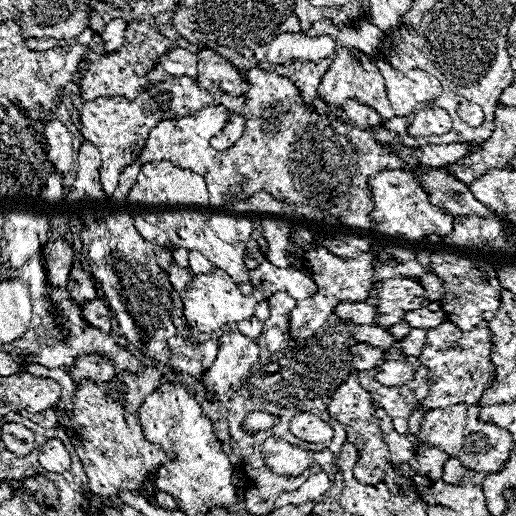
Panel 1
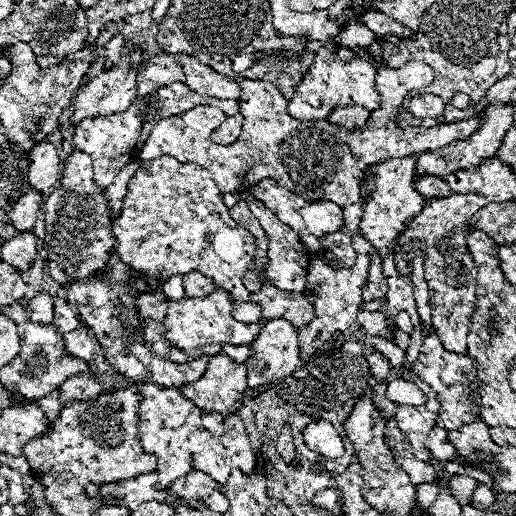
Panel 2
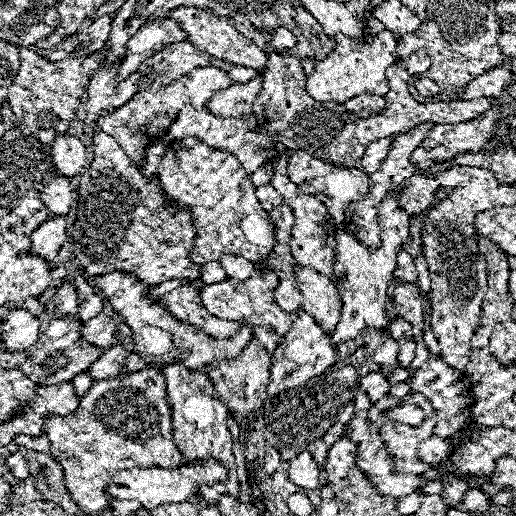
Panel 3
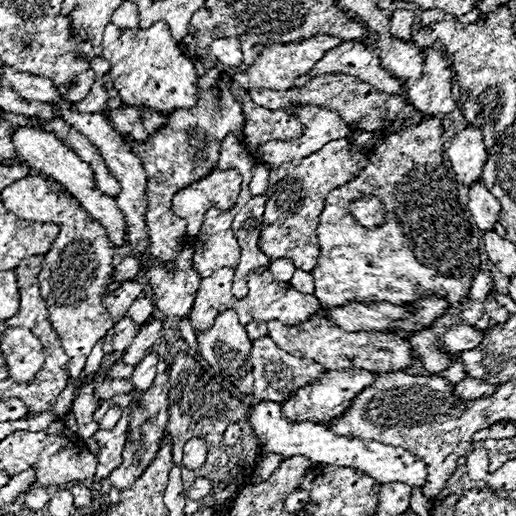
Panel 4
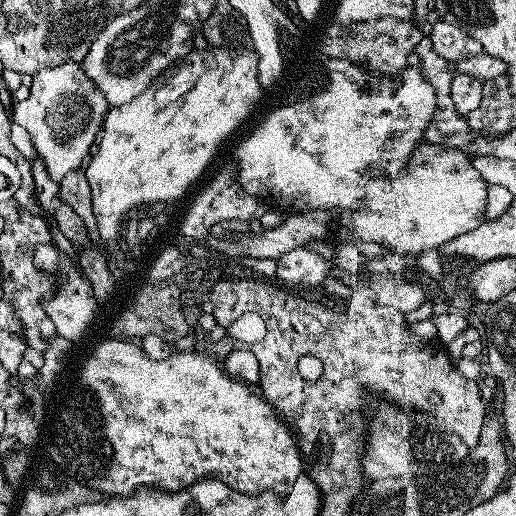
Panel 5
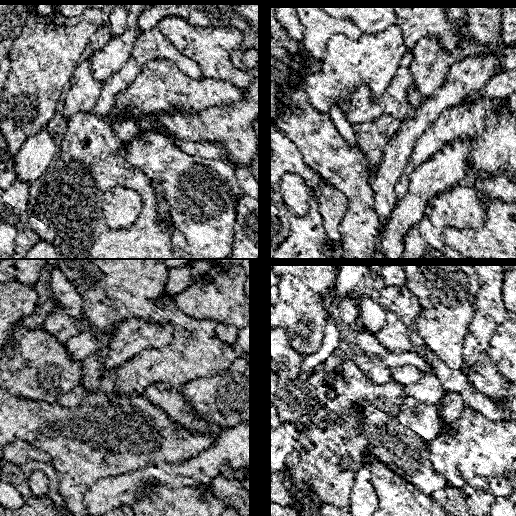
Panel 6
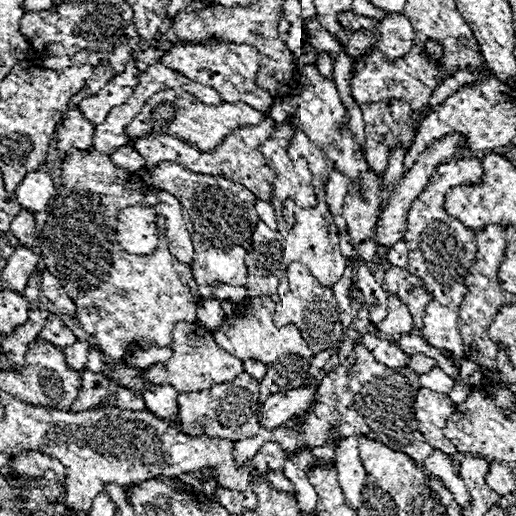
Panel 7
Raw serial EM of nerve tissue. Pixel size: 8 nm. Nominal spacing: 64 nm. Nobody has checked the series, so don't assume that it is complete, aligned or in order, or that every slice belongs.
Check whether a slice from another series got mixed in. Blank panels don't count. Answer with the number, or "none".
5

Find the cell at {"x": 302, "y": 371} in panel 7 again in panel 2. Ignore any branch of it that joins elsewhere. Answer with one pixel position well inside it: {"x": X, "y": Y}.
{"x": 275, "y": 356}

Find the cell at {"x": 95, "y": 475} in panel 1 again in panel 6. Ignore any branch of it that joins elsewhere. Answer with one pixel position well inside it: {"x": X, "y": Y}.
{"x": 108, "y": 436}

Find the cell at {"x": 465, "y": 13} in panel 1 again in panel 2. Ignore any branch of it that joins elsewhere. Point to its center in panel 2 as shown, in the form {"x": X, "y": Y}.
{"x": 466, "y": 42}

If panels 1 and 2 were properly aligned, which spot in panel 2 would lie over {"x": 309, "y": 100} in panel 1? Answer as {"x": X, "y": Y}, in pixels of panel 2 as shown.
{"x": 294, "y": 102}

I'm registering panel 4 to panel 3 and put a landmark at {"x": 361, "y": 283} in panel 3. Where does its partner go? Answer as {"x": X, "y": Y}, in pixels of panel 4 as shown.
{"x": 177, "y": 279}

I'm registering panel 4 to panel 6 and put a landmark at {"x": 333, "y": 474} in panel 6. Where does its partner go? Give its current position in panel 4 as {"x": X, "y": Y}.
{"x": 203, "y": 465}

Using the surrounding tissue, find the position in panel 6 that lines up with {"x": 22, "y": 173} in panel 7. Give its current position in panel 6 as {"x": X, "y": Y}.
{"x": 24, "y": 142}

